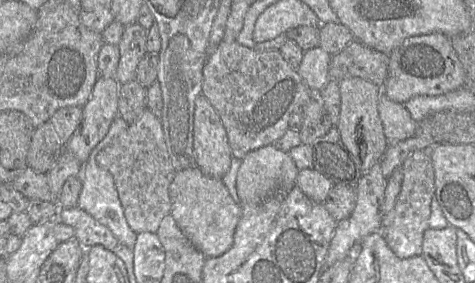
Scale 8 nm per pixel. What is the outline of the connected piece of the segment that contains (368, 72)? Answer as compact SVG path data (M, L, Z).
M354 39L344 49L332 55L329 64L330 79L359 77L382 88L389 66L389 54L366 46Z

